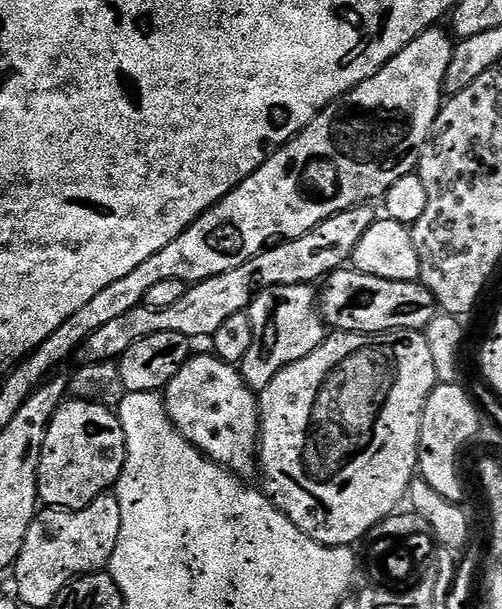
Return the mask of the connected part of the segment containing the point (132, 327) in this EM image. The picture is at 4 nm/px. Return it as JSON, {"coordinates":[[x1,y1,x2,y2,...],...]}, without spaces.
{"coordinates":[[362,206,324,220,319,226,307,230,307,234,303,234,298,240,280,241,251,258,243,266,227,270,227,274,219,274,215,278,207,278,203,282,186,287,182,291,185,293,178,300,173,300,162,308,142,306,135,310,127,310,127,314,105,323,101,329,95,330,95,334,91,334,91,338,85,340,84,359,89,362,116,361,136,340,151,338,151,334,170,332,190,338,211,338,219,330,219,326,223,326,223,322,231,318,231,314,246,311,261,289,324,281,330,272,338,271,346,263,347,257,355,250,362,231,373,223,375,213,371,209,372,207]]}

